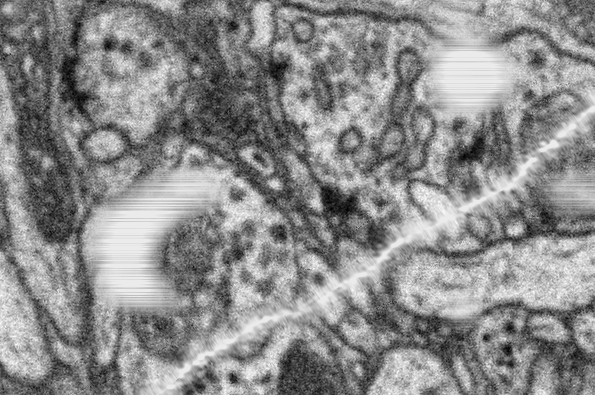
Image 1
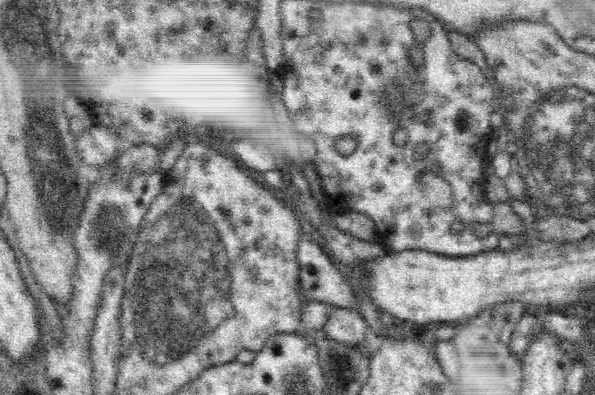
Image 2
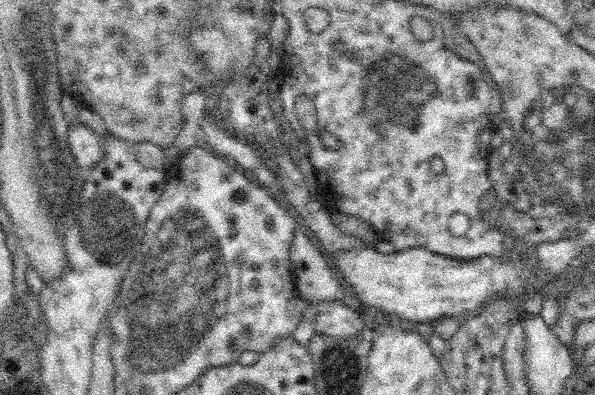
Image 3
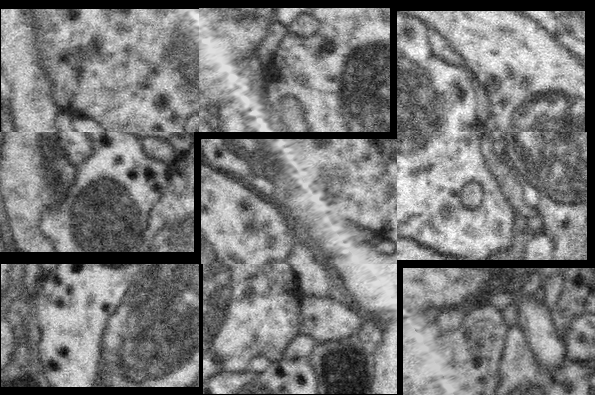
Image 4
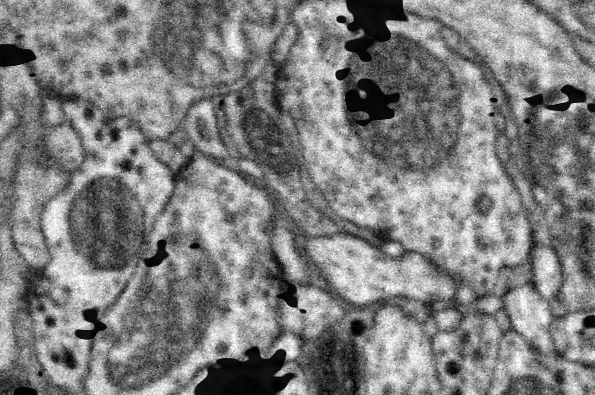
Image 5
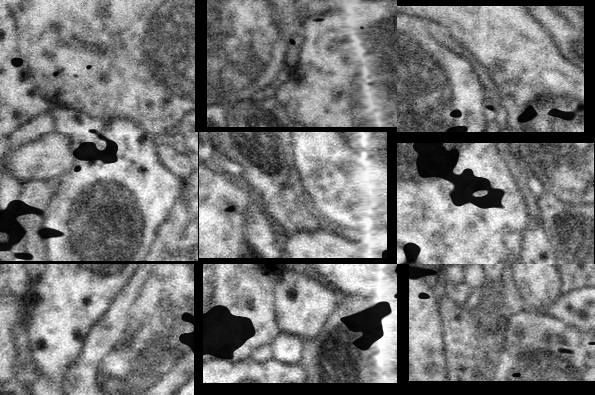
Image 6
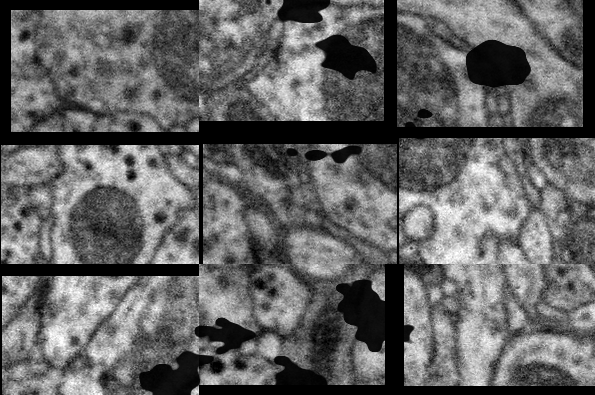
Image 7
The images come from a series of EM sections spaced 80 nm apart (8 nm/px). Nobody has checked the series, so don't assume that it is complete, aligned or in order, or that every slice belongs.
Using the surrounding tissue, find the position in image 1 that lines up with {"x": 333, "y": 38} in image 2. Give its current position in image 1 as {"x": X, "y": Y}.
{"x": 328, "y": 42}

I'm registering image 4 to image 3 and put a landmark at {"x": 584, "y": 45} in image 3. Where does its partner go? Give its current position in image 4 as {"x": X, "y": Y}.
{"x": 570, "y": 49}

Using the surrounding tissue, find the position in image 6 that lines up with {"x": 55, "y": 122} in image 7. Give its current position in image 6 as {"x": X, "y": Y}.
{"x": 41, "y": 121}

